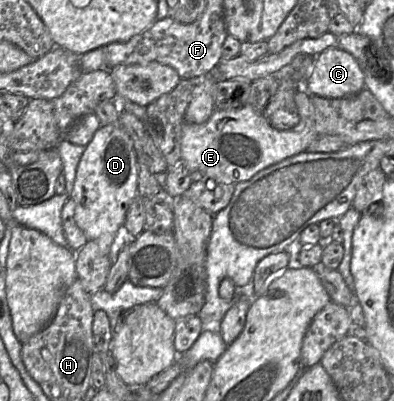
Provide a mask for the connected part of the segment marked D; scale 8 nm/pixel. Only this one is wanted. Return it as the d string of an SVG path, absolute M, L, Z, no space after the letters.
M120 124L101 126L82 154L77 166L73 191L69 197L76 203L74 218L77 226L88 240L98 244L102 254L114 256L128 207L136 196L138 196L138 169L133 142Z

